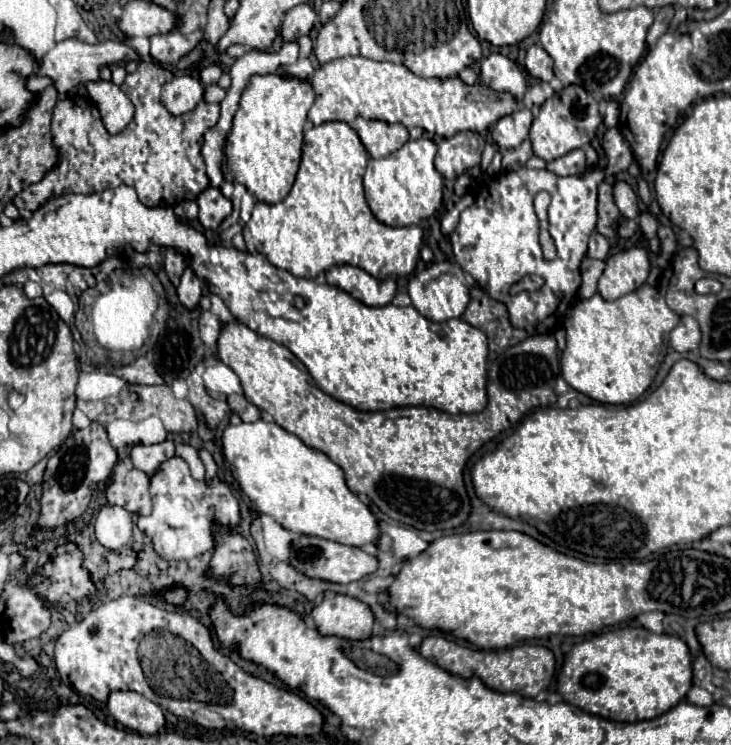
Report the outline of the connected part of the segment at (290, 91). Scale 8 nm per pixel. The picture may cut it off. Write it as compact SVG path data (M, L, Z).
M253 75L243 91L223 153L225 165L233 173L233 179L245 185L257 201L269 205L279 203L293 187L301 163L303 125L313 101L315 93L311 85L297 77Z

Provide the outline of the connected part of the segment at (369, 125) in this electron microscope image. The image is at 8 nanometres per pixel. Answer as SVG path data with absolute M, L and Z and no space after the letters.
M357 117L355 131L361 137L367 153L373 159L387 157L389 153L405 145L409 139L409 133L401 123L391 125L385 121L371 121L363 117Z

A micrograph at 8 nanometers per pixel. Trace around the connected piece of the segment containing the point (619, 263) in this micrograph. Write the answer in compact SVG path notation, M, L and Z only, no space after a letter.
M629 247L629 249L623 249L623 251L607 257L605 271L599 277L599 293L601 293L601 297L607 299L607 301L615 301L621 295L639 289L647 281L649 267L651 267L649 251L645 247Z

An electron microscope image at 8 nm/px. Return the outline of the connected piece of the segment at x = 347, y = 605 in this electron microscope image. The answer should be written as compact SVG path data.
M333 595L331 599L323 599L323 603L313 609L311 617L315 619L321 635L335 635L351 641L373 637L375 619L371 609L349 595Z

